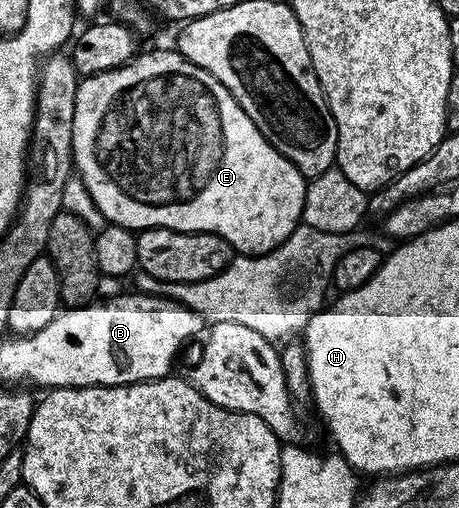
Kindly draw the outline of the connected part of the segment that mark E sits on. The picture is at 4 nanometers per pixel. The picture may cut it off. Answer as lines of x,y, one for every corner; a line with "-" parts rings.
175,49
169,51
148,51
137,54
129,63
118,69
110,69
106,73
86,75
81,78
78,85
78,97
74,105
74,129
72,130
72,161
75,174
90,191
90,197
94,197
94,205
102,209
105,220
109,224
126,227
133,233
144,231
148,227
169,227
175,231
209,231
218,237
222,237
232,246
233,252
240,255
264,255
267,251
273,251
275,247
295,227
301,226
304,214
304,192
306,180
302,172
278,149
266,141
266,137
246,117
246,113
234,101
234,97
206,69
190,62
185,55

